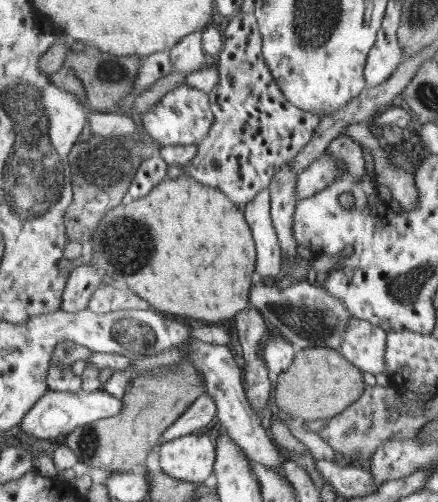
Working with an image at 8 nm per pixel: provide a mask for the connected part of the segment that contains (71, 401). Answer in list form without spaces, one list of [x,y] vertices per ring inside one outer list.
[[[97,389],[96,391],[47,391],[47,394],[37,402],[37,406],[29,411],[22,422],[22,430],[27,435],[38,438],[65,440],[68,435],[75,432],[77,428],[87,426],[97,421],[111,418],[121,413],[123,400],[115,398],[107,391]]]

